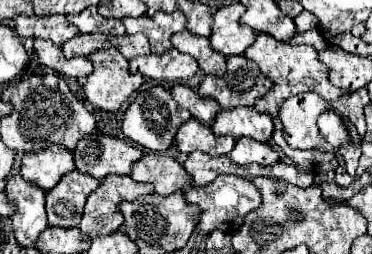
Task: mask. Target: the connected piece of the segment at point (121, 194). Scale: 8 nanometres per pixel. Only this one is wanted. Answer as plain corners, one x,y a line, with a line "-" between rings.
107,176
85,204
85,212
79,230
91,238
113,234
123,224
123,214
119,210
121,202
133,202
139,194
151,194
151,184
139,184
129,176

